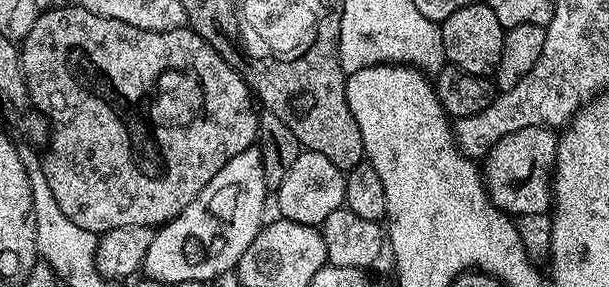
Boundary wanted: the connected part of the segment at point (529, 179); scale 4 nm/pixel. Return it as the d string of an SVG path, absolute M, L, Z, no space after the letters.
M525 126L525 130L505 134L485 157L485 183L491 205L512 218L546 213L551 207L551 178L558 145L556 133L541 126Z

